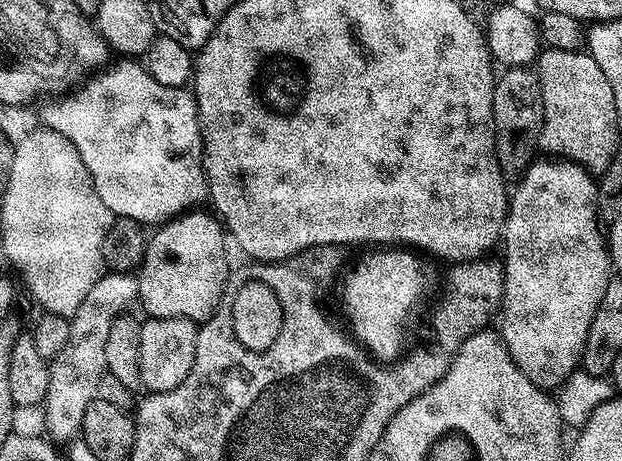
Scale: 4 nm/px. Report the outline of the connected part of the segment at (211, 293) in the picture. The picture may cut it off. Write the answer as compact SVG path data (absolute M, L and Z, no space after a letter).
M184 211L150 234L143 263L137 270L137 297L140 302L143 300L148 318L184 317L202 323L211 318L219 305L229 280L229 241L218 216L195 212L199 211Z

